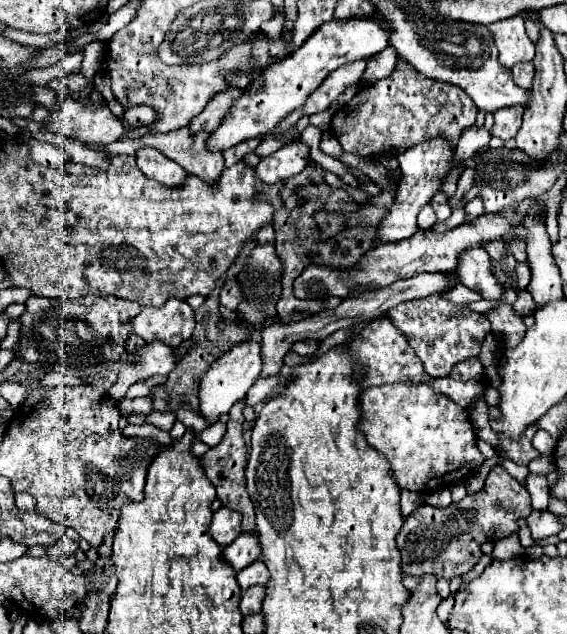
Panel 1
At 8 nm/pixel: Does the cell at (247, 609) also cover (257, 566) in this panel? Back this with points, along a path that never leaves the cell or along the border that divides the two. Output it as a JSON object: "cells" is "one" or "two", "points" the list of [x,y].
{"cells":"two","points":[[243,590],[249,589],[250,587],[256,585],[265,586]]}

